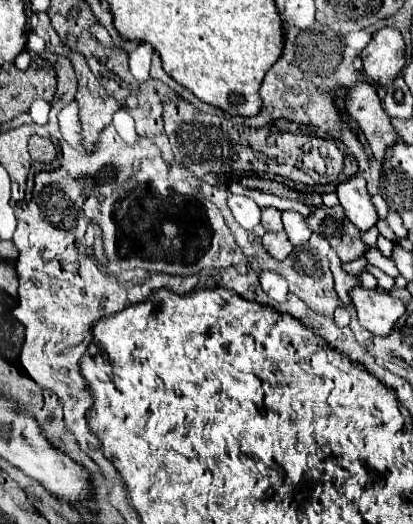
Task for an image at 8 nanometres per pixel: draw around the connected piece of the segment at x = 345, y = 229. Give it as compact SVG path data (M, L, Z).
M339 205L313 209L307 217L307 225L313 233L329 241L343 263L359 259L367 249L367 245L361 241L361 231L357 231L357 227L345 219Z

